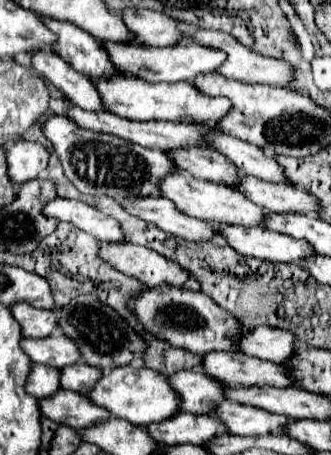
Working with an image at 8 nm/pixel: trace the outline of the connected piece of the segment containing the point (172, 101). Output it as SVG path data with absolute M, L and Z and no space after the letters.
M125 74L115 76L101 76L95 80L95 88L103 100L103 106L107 112L117 114L121 118L129 120L171 120L179 122L183 116L191 116L195 122L207 122L215 124L221 116L227 114L227 108L231 108L231 102L227 98L211 98L203 96L193 84L189 82L163 82L163 84L151 84L145 80L135 80Z

